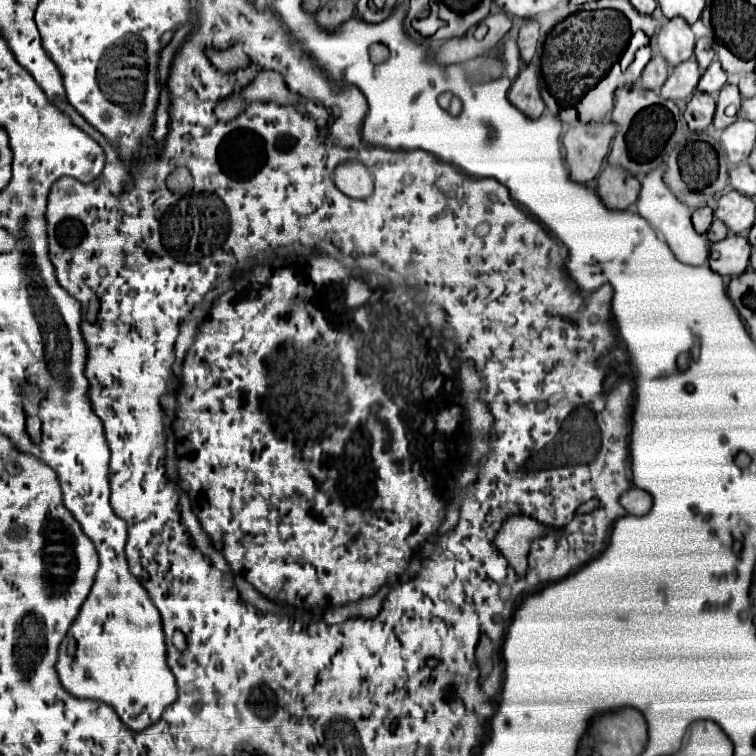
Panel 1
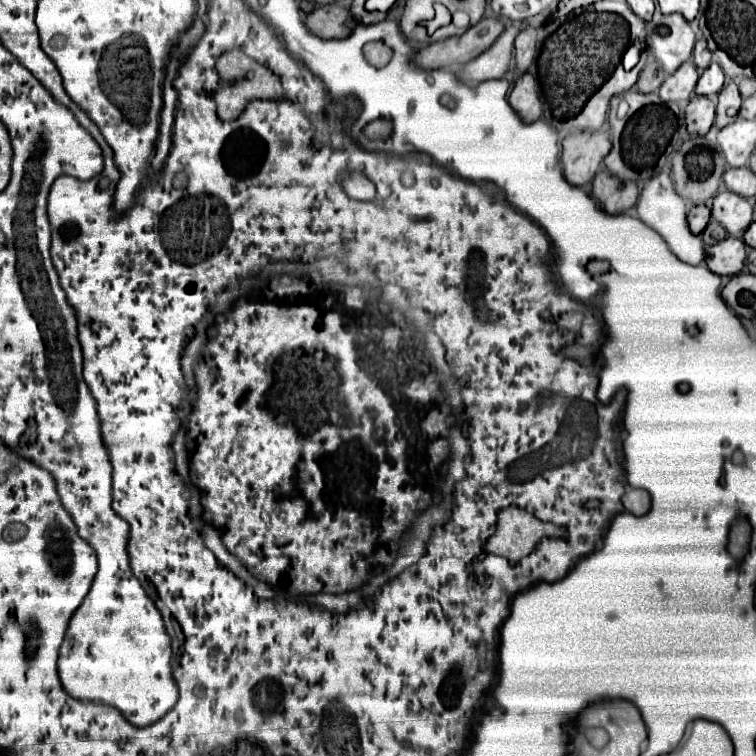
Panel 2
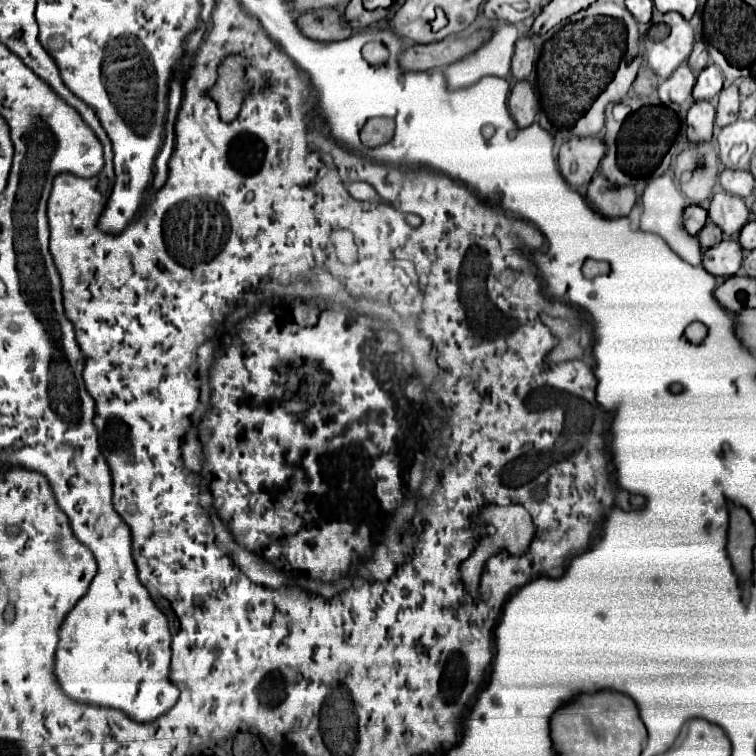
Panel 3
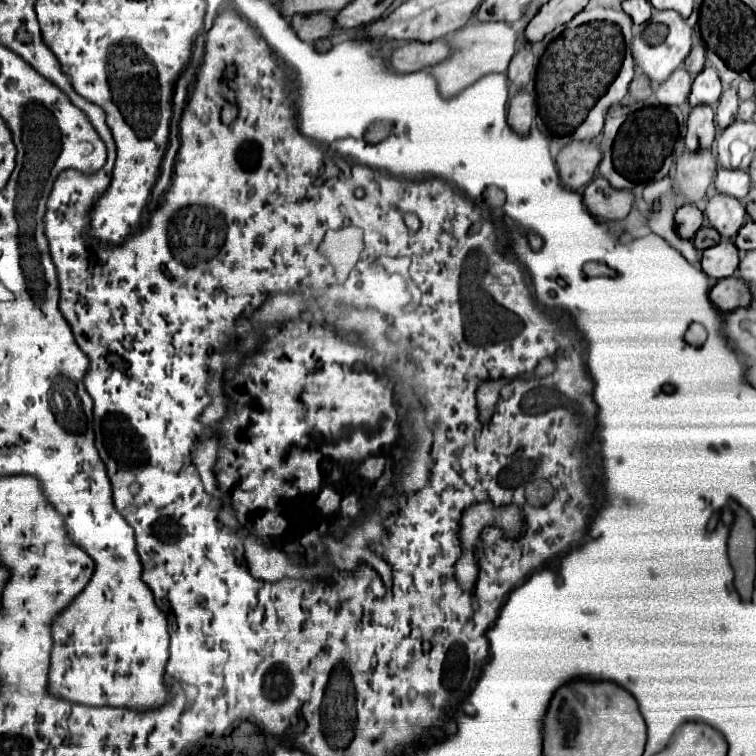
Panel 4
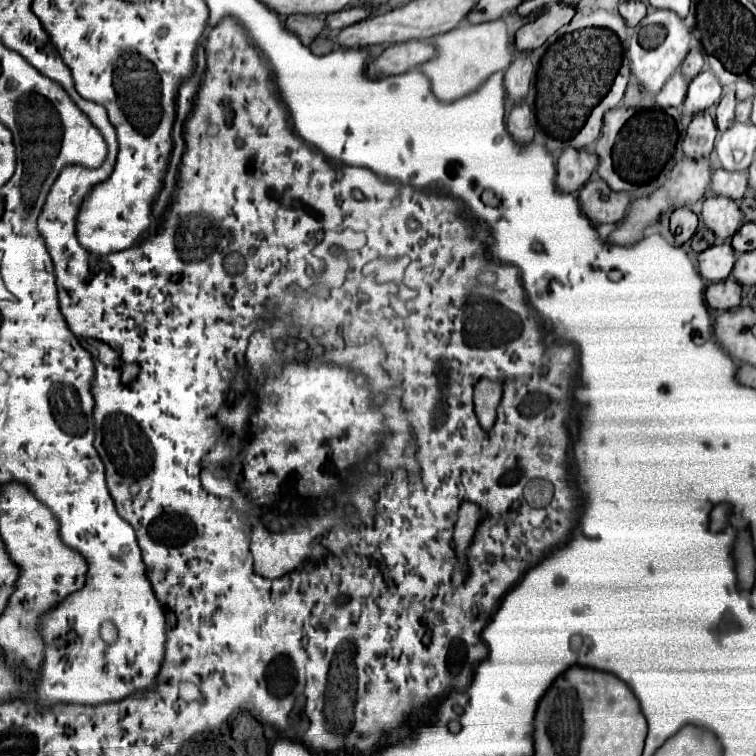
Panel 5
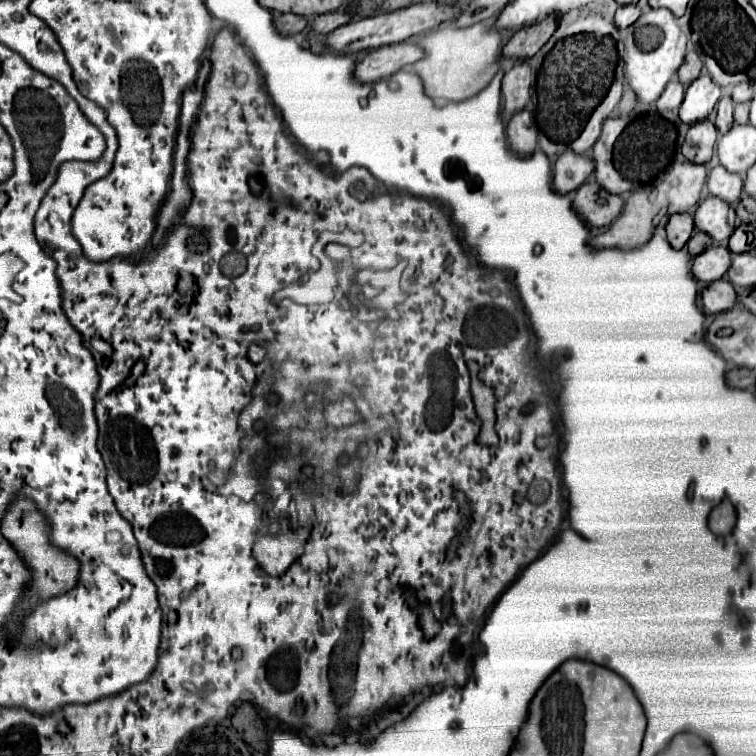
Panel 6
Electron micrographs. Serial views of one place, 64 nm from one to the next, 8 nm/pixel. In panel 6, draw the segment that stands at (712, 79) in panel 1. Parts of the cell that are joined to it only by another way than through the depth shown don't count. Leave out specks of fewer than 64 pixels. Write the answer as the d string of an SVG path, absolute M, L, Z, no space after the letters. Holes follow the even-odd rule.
M708 74L698 76L686 90L686 98L680 106L680 120L686 124L704 120L720 100L720 92L714 94L714 88L720 88Z

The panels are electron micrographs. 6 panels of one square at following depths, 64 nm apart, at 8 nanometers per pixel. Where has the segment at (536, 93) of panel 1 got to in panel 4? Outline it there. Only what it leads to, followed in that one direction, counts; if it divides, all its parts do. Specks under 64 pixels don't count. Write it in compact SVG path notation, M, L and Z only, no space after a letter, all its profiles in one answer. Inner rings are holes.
M526 90L514 92L510 106L508 106L508 122L512 130L518 134L528 134L534 116L536 116L534 98Z

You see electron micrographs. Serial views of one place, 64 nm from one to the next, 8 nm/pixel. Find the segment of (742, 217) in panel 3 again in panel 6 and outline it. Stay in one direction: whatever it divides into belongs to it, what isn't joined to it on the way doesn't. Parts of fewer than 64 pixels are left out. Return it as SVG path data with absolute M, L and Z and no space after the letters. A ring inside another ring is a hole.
M708 196L698 204L694 222L698 230L710 234L716 242L726 242L738 226L734 208L716 196Z

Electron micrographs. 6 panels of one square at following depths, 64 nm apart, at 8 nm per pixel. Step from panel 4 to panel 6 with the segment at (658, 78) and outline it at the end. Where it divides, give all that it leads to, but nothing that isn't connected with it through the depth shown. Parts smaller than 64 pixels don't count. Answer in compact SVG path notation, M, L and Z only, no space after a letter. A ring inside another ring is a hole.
M658 8L650 10L648 14L642 14L636 24L622 30L622 42L618 48L622 52L620 56L626 64L626 74L632 90L636 92L640 102L650 104L658 100L664 86L670 82L670 78L678 72L680 64L684 62L686 34L680 30L672 12L668 12L666 8Z

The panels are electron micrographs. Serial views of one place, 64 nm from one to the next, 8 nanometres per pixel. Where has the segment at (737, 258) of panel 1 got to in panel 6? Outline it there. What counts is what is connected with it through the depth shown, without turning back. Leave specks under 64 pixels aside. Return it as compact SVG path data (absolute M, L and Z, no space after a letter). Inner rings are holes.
M710 246L692 262L692 274L700 282L720 280L730 268L730 250L726 246Z

